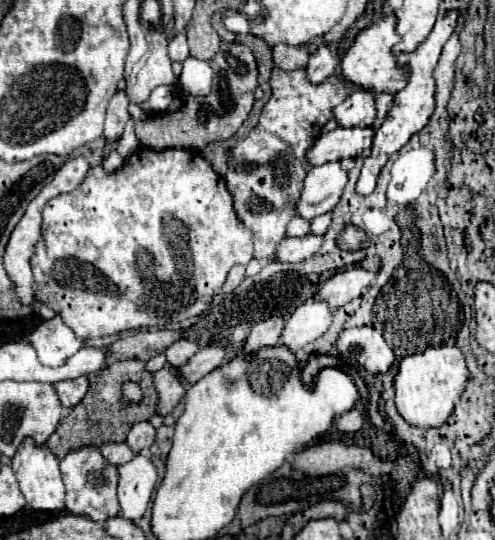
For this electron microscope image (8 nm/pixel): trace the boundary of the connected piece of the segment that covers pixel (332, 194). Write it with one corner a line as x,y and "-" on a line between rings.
326,162
322,166
310,168
296,202
296,216
314,220
316,216
330,212
338,204
346,182
348,172
340,166
340,162

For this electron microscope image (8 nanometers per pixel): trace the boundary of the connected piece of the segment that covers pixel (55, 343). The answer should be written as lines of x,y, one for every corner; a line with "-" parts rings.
54,318
42,322
30,336
28,342
34,346
38,360
44,366
62,366
76,350
82,348
82,340
62,322
62,318

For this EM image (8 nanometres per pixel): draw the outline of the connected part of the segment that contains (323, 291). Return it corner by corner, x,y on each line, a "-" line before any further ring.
348,268
344,272
338,272
336,276
332,276
330,280
326,280
318,292
316,292
316,300
326,302
330,308
340,308
344,304
348,304
354,298
360,298
362,292
370,286
370,282
374,280
376,274
364,270
364,268

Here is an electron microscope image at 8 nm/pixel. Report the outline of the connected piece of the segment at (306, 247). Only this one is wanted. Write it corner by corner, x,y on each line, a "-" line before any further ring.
302,236
302,238
282,238
274,258
278,262
302,262
318,252
322,246
322,236

